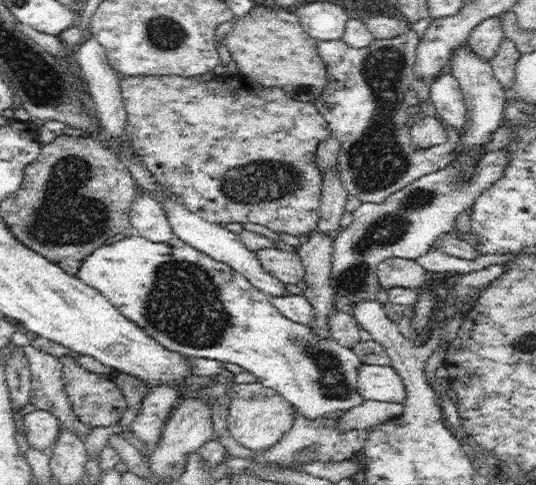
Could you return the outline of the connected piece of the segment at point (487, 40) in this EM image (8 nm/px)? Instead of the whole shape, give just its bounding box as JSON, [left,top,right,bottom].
[466,16,504,62]

